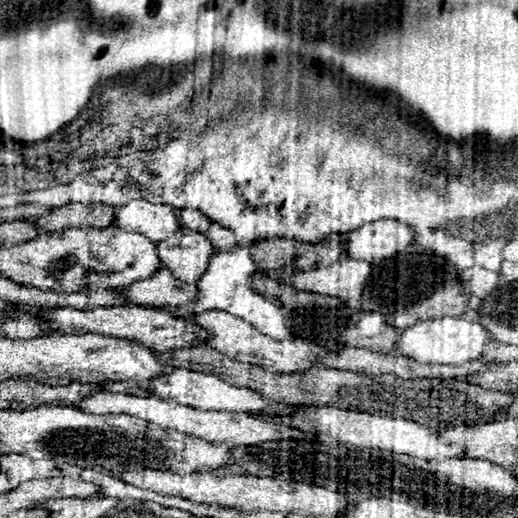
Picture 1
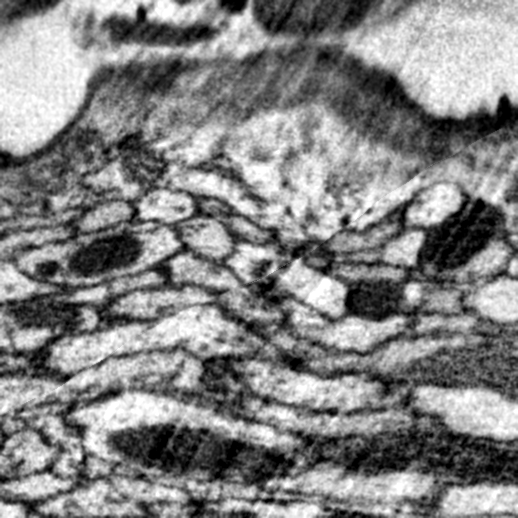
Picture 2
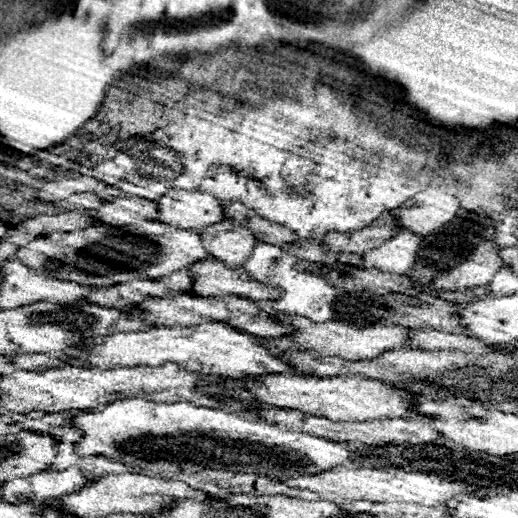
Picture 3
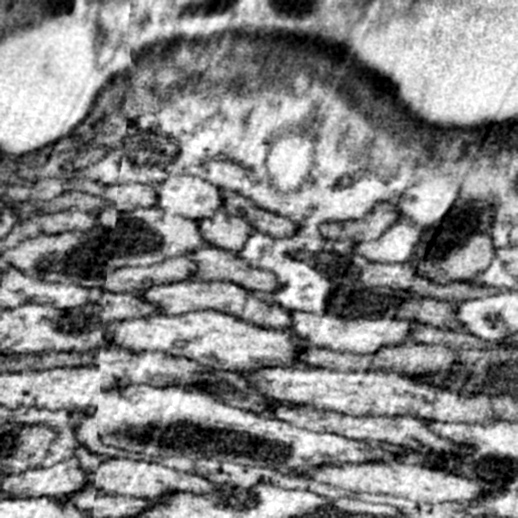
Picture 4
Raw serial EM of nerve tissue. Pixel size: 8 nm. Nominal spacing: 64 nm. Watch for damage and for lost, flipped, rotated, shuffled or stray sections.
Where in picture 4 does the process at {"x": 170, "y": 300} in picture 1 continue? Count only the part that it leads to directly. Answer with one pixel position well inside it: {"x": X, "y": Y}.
{"x": 212, "y": 264}

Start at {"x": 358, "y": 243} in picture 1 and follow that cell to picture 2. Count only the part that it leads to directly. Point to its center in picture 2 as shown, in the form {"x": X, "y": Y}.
{"x": 431, "y": 208}

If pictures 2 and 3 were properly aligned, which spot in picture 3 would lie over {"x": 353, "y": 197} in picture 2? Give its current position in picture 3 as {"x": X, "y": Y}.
{"x": 361, "y": 184}

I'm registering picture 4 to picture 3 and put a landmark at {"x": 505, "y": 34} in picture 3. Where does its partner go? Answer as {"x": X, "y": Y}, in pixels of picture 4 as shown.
{"x": 501, "y": 31}

